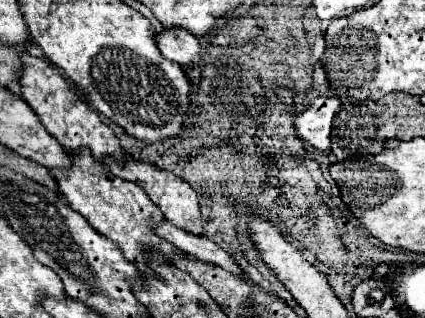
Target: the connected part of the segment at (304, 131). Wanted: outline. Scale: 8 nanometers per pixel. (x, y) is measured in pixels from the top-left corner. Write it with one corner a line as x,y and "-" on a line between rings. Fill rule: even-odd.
317,98
309,110
295,114
297,136
321,152
329,152
331,122
339,108
339,98

